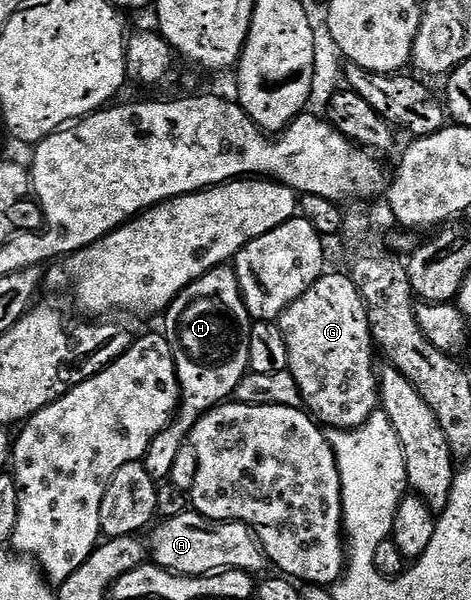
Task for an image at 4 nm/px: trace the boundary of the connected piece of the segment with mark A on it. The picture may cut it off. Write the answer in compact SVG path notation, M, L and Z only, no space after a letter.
M187 512L165 519L158 525L153 527L154 535L148 538L148 550L153 565L174 574L212 574L219 570L259 572L258 570L267 569L266 553L263 552L258 537L244 524L213 522L202 514Z

